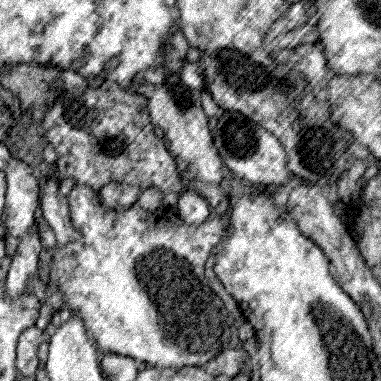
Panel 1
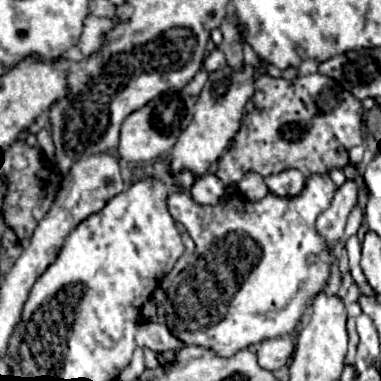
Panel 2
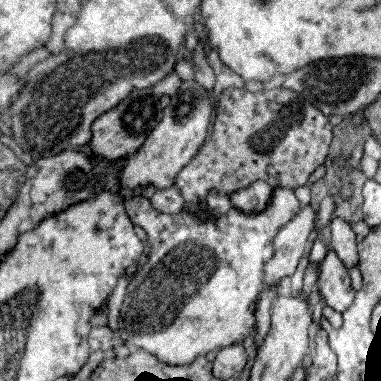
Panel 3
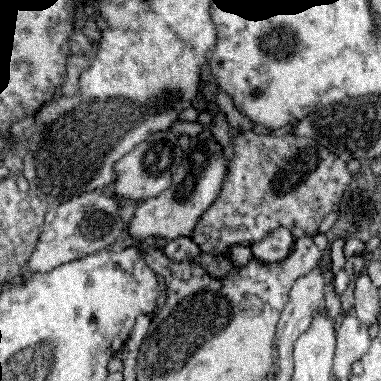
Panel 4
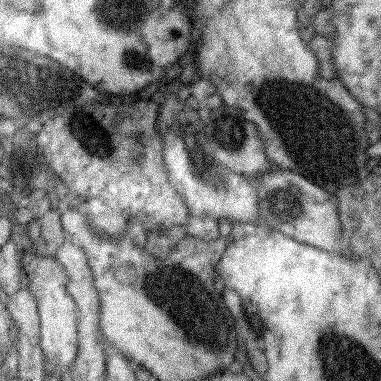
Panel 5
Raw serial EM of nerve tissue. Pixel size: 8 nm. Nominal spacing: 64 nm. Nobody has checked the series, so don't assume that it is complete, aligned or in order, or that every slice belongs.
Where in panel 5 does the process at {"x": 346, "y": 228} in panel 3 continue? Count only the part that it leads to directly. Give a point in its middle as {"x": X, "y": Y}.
{"x": 7, "y": 270}

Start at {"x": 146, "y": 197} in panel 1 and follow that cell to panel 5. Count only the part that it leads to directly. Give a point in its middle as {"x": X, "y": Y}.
{"x": 135, "y": 234}

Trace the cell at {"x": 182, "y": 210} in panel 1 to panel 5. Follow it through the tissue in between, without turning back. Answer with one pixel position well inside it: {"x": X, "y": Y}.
{"x": 205, "y": 230}

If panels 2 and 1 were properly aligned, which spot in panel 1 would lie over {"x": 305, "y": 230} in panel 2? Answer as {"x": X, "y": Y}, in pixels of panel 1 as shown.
{"x": 94, "y": 246}

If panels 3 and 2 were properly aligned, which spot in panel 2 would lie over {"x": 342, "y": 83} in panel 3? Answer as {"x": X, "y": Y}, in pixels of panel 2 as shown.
{"x": 374, "y": 71}

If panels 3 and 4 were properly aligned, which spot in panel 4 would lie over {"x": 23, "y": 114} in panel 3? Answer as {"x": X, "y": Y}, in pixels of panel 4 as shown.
{"x": 40, "y": 158}

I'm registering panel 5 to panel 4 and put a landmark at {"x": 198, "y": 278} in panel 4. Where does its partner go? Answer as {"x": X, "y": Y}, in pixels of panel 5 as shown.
{"x": 180, "y": 250}

